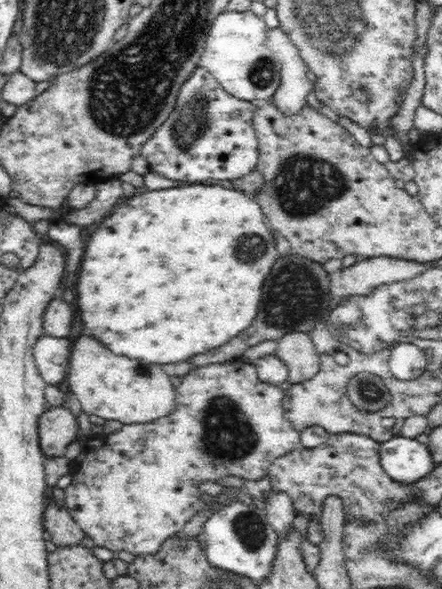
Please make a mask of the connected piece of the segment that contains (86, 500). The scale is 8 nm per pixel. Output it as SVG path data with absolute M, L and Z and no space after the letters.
M241 359L194 368L184 376L180 385L175 387L174 405L169 414L157 417L149 422L124 424L115 433L93 436L78 441L82 451L75 460L71 461L72 483L64 489L64 504L85 535L88 535L88 538L92 539L97 546L106 547L113 552L125 550L135 556L153 554L167 537L178 531L183 531L190 516L193 516L205 506L205 502L199 498L203 492L196 483L206 481L222 482L226 477L236 475L248 480L259 480L269 475L269 467L274 460L299 448L300 431L284 417L284 410L282 409L282 398L285 391L279 385L272 385L260 380L257 370L255 363L244 362Z

